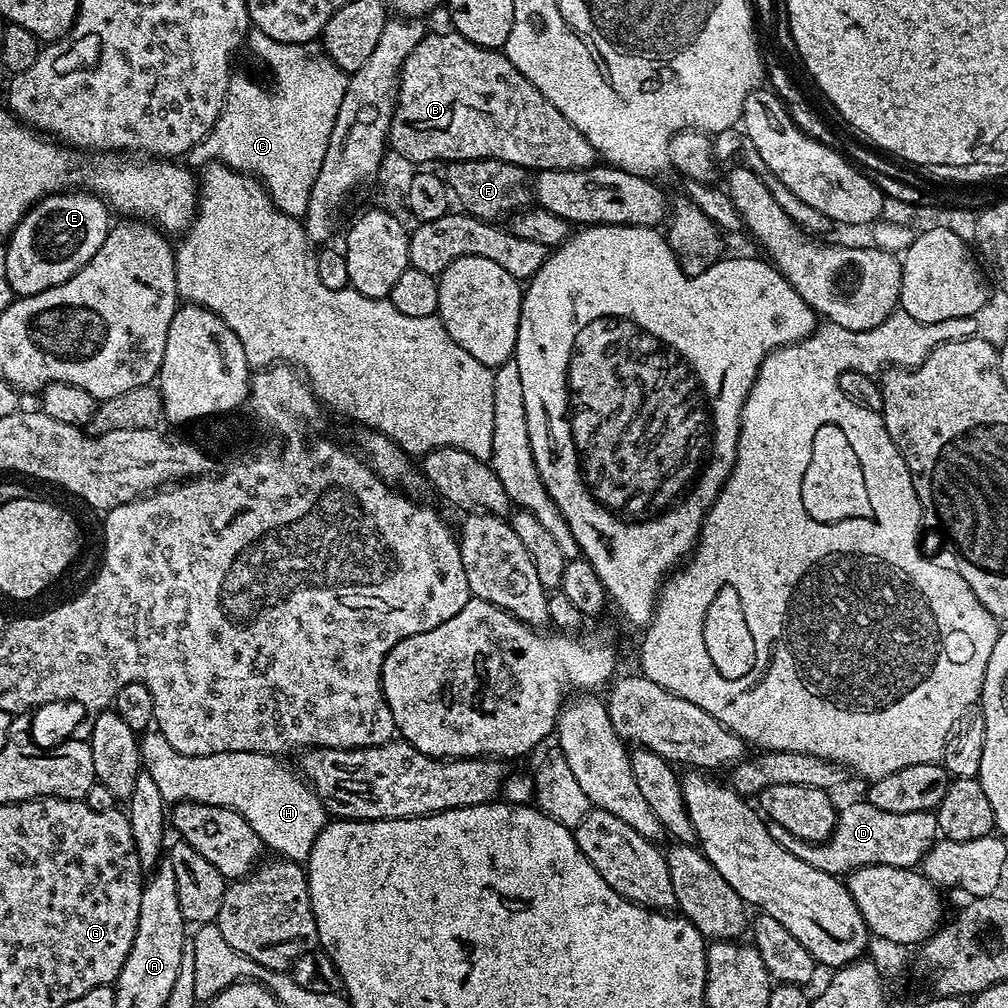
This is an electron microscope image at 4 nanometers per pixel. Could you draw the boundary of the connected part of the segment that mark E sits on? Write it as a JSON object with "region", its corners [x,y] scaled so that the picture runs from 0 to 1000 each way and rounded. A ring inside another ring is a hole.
{"region":[[[86,188],[55,190],[31,206],[16,222],[6,239],[5,274],[12,282],[16,294],[38,292],[65,280],[105,240],[109,225],[109,206],[100,195]]]}

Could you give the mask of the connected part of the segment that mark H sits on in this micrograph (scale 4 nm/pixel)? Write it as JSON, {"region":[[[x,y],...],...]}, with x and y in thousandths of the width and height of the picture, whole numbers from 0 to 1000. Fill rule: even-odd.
{"region":[[[157,724],[144,725],[138,731],[138,735],[142,765],[153,772],[157,784],[161,784],[161,792],[164,796],[188,794],[208,800],[230,802],[236,808],[240,808],[240,812],[244,812],[248,819],[252,819],[259,838],[266,840],[267,837],[274,844],[271,846],[277,847],[281,852],[305,854],[308,843],[323,816],[323,798],[301,769],[294,767],[293,770],[278,755],[281,753],[265,746],[221,746],[203,750],[186,750],[173,744],[173,740],[169,740],[169,736]]]}

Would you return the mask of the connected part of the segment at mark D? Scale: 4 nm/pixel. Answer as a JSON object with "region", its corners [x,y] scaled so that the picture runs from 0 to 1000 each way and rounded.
{"region":[[[860,796],[841,798],[832,803],[829,818],[824,829],[812,837],[792,831],[771,817],[762,817],[762,826],[776,843],[784,843],[788,851],[796,851],[808,863],[815,863],[824,869],[836,870],[848,861],[858,861],[874,857],[888,861],[908,862],[916,854],[917,848],[931,832],[928,805],[907,806],[901,808],[883,808],[871,804]]]}

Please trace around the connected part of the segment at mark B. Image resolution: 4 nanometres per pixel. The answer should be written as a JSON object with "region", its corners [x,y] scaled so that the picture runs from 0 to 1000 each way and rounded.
{"region":[[[451,30],[443,31],[433,32],[430,36],[429,33],[422,34],[419,42],[415,42],[411,54],[407,54],[407,58],[403,58],[403,62],[399,65],[397,87],[393,90],[393,108],[389,114],[387,129],[385,130],[388,150],[393,150],[399,158],[413,163],[409,165],[425,165],[428,164],[425,163],[428,159],[440,159],[439,161],[450,159],[496,159],[499,163],[509,167],[523,167],[538,172],[542,169],[586,167],[592,162],[593,156],[589,145],[585,145],[585,141],[581,141],[581,137],[577,137],[577,129],[570,127],[558,113],[558,109],[554,109],[554,105],[550,105],[550,101],[546,101],[546,97],[542,97],[542,93],[538,93],[538,89],[534,89],[534,85],[530,85],[506,63],[499,51],[490,48],[479,48],[470,42],[466,42]]]}

